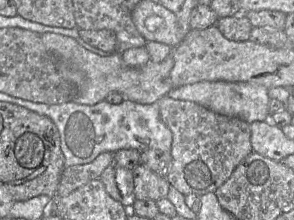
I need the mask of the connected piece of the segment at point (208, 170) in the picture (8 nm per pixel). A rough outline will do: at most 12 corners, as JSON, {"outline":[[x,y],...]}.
{"outline":[[156,101],[172,133],[166,178],[214,193],[253,152],[250,124]]}

